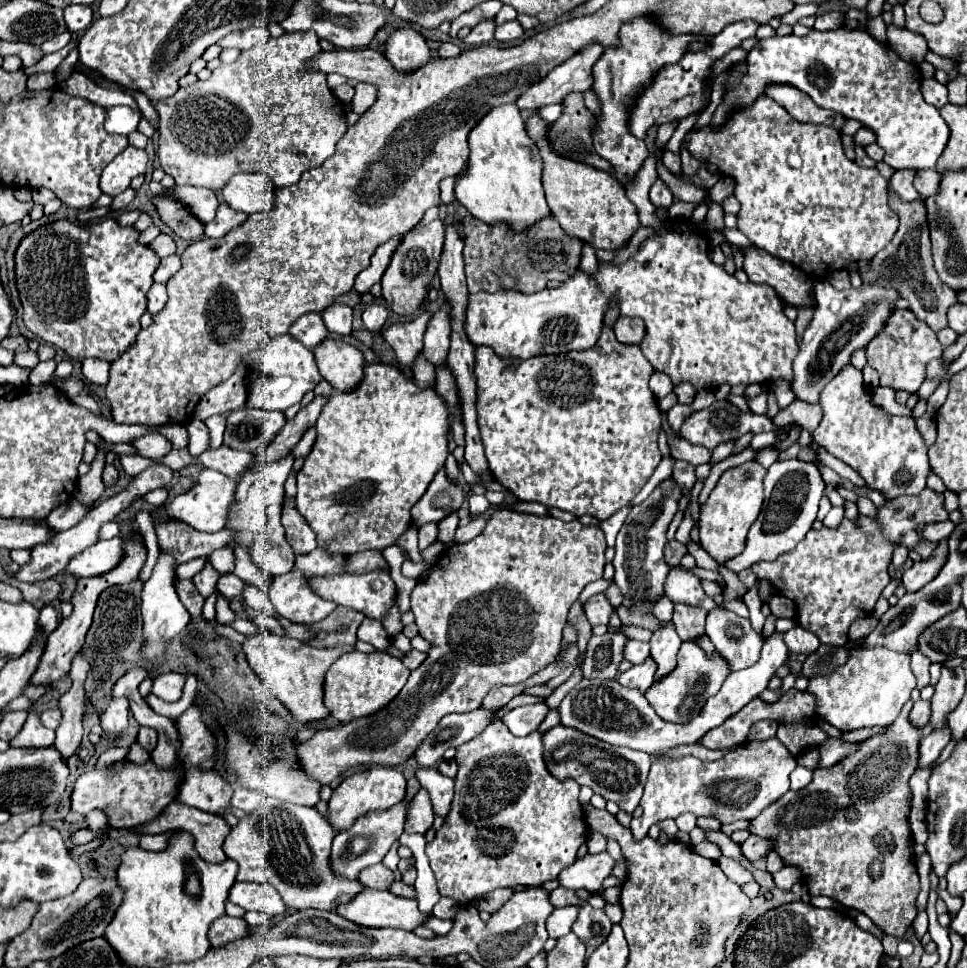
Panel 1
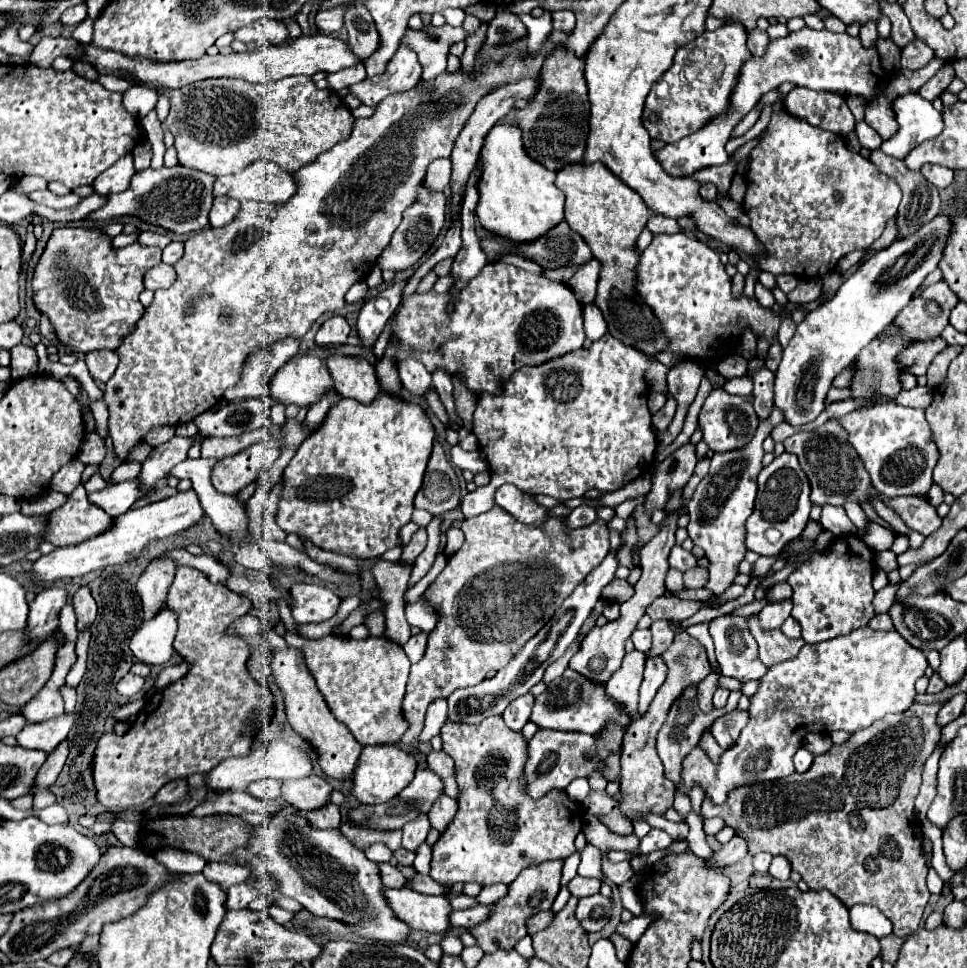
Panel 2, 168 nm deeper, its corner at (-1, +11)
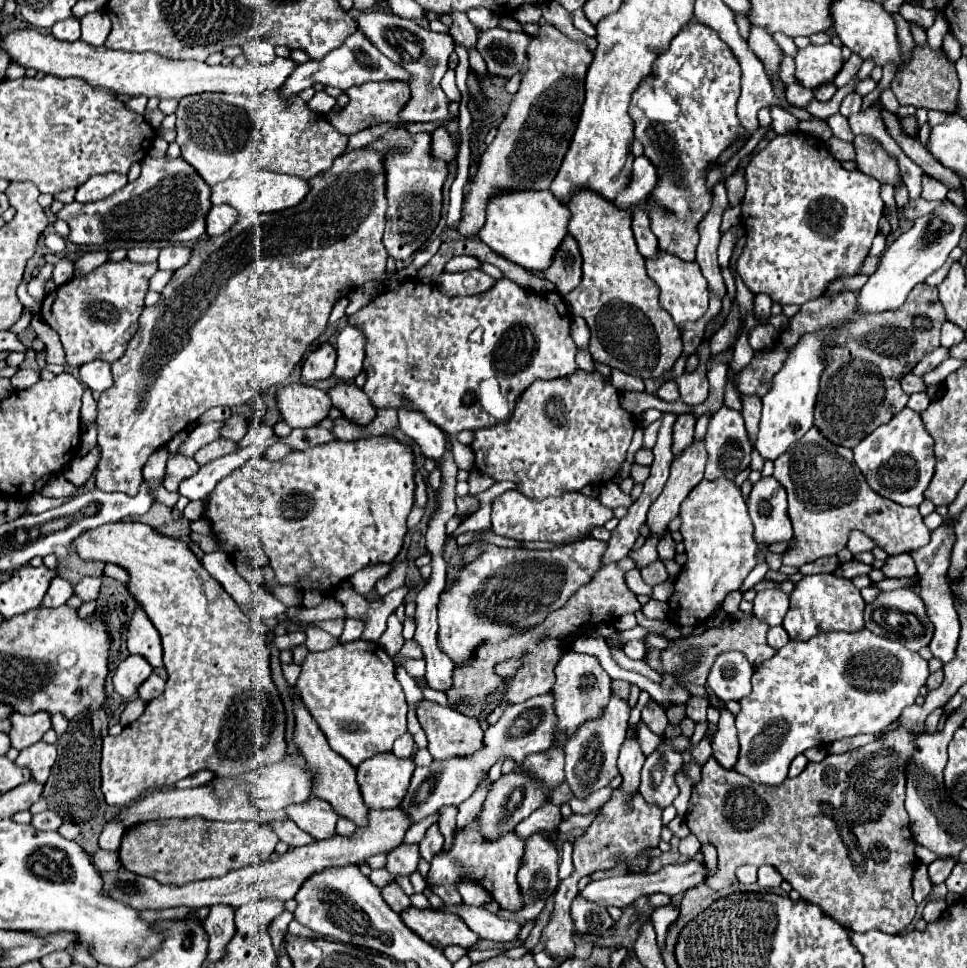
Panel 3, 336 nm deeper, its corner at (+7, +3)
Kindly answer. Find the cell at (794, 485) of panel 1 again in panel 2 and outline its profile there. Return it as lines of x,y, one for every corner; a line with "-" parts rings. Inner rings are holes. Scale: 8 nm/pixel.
782,453
770,465
766,465
758,475
758,495
754,513
746,525
746,547
758,555
778,555
782,547
804,531
810,515
810,497
808,481
800,469
798,457
792,453

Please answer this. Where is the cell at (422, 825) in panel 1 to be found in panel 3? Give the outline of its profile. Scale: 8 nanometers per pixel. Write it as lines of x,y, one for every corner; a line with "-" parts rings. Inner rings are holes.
402,843
394,851
388,853
386,869
394,877
398,877
398,875
410,875
412,871
416,871
418,859
420,859
418,845
414,845
414,843

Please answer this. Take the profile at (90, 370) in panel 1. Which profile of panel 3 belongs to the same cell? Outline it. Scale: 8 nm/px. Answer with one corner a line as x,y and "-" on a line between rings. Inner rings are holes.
92,361
92,363
84,363
80,367
80,381
84,385
88,385
92,391
106,391
108,387
112,387
112,373
110,373
110,365
106,361

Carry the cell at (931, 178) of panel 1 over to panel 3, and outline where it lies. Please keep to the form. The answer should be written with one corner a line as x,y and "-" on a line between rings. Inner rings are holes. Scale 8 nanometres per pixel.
928,175
922,177
922,197
924,199
928,199
928,201
946,199
946,193
948,193
946,185
942,185
940,181
936,181
934,177
928,177

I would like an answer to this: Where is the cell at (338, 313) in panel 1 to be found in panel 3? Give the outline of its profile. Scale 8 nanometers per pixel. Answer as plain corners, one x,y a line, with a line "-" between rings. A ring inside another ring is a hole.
326,341
314,349
302,365
302,381
310,383
316,379
328,379
336,367
336,349

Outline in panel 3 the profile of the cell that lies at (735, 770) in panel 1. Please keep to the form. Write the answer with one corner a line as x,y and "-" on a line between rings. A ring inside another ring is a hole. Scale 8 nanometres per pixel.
868,629
858,633
822,633
810,641
790,641
776,653
776,657
764,661
754,669
752,693
740,699
740,713
735,725
740,743
740,755
734,771
762,783
780,785
788,777
790,761
810,747
826,747
836,739
852,737
858,733
880,733
900,717
900,711
914,703
920,687
928,677
928,661
918,653
908,651
898,641
890,641
874,635
-
862,677
862,687
856,685

